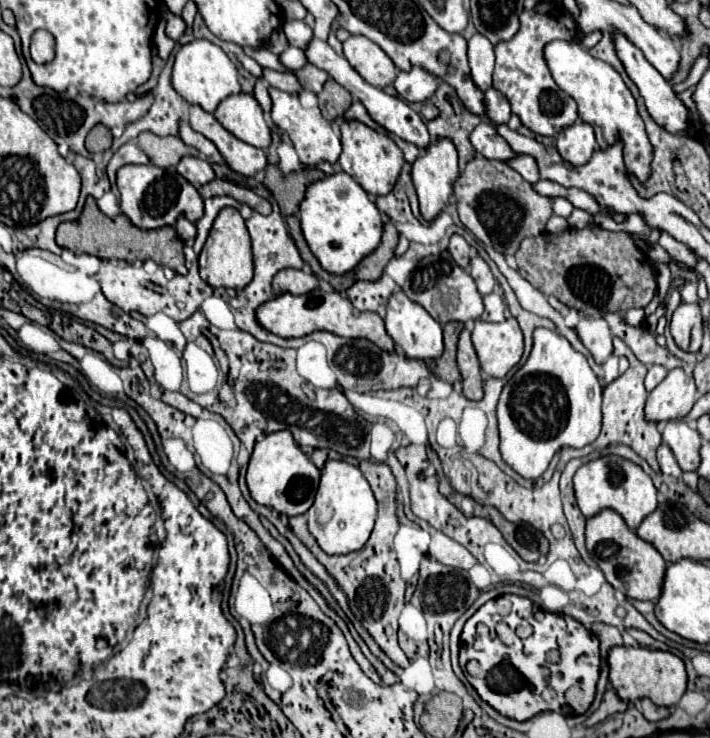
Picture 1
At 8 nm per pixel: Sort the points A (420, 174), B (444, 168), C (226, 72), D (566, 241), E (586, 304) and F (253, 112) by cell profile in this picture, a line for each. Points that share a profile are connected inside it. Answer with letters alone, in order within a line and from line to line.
A B
C
D E
F

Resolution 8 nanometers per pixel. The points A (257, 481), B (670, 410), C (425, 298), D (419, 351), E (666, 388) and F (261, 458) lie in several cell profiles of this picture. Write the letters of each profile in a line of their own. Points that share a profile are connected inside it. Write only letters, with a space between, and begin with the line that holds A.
A F
B E
C
D

